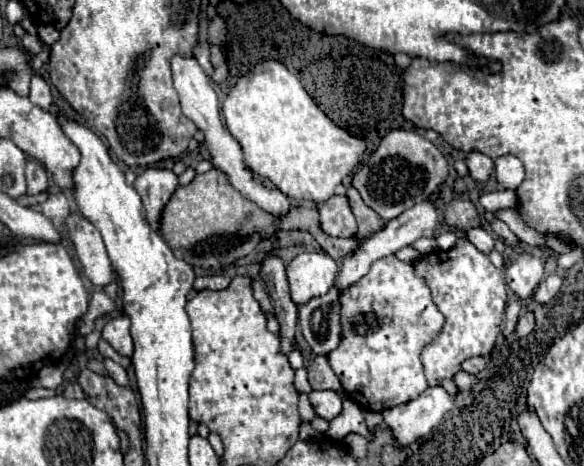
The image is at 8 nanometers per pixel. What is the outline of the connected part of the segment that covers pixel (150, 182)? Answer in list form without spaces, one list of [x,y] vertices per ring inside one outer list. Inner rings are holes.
[[[146,168],[142,174],[136,176],[134,186],[138,194],[144,198],[144,208],[150,226],[158,230],[162,208],[174,194],[178,186],[178,176],[166,168]]]

